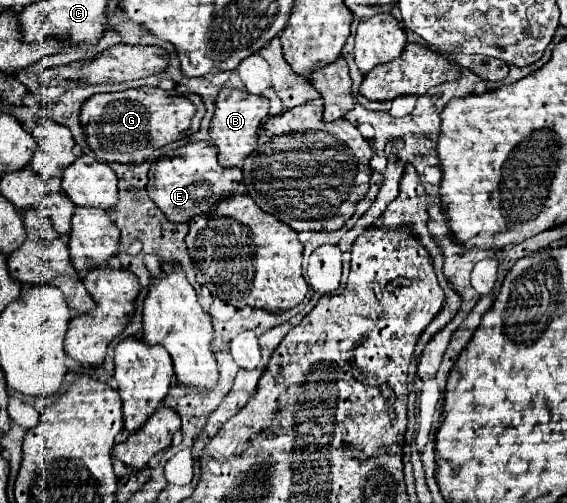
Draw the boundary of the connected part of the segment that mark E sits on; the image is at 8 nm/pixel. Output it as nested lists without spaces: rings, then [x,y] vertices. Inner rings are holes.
[[[193,141],[151,163],[147,193],[169,221],[187,223],[191,217],[211,211],[211,207],[219,203],[219,199],[245,193],[245,183],[241,169],[221,167],[217,163],[217,149],[213,143]]]

